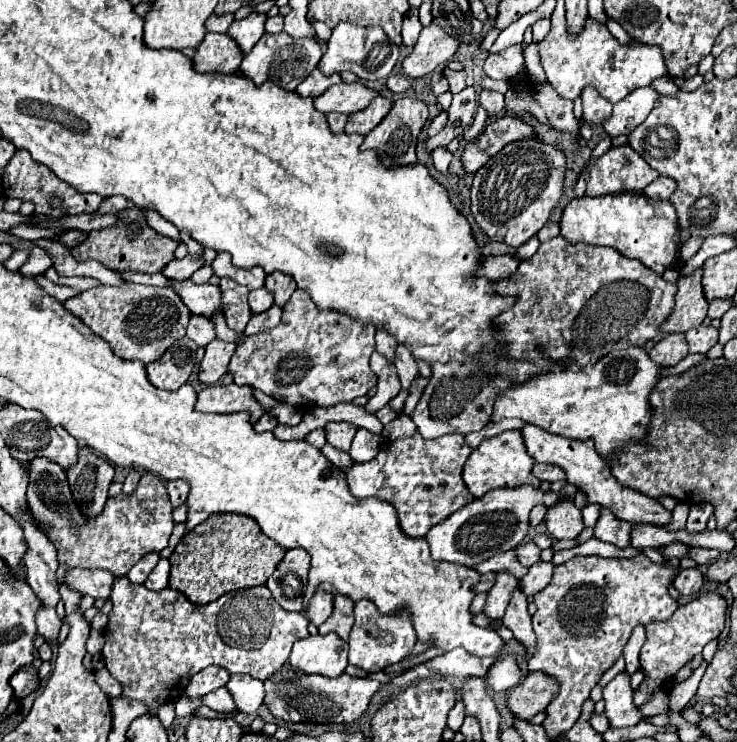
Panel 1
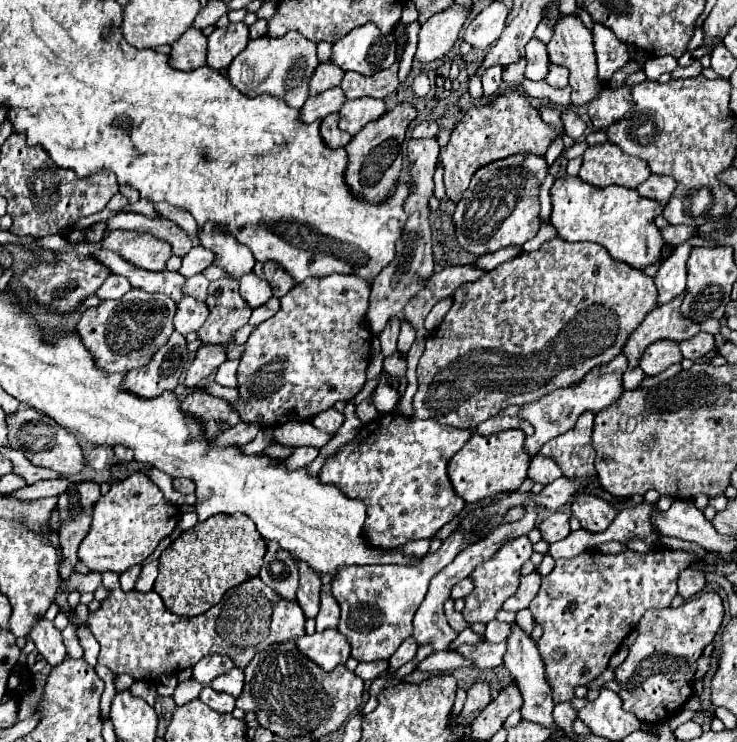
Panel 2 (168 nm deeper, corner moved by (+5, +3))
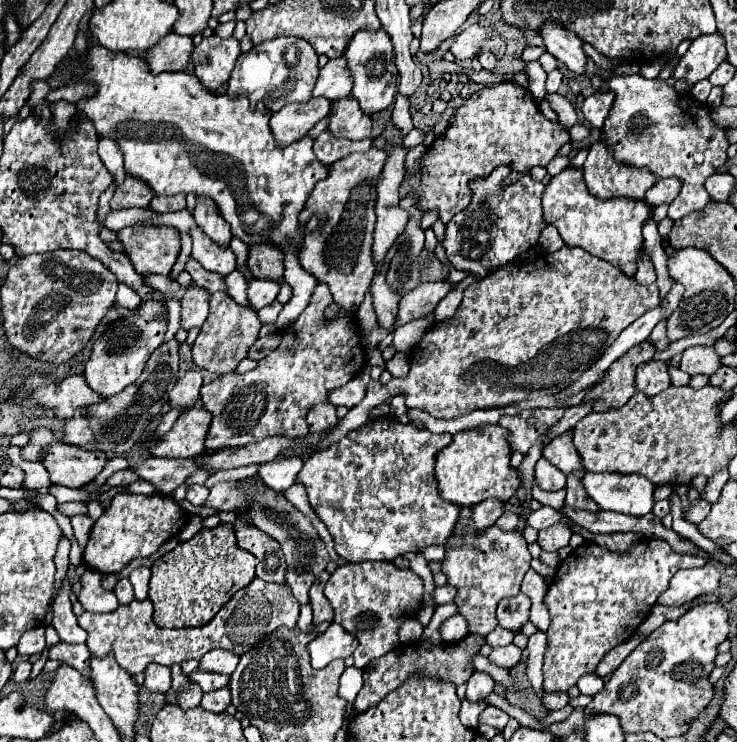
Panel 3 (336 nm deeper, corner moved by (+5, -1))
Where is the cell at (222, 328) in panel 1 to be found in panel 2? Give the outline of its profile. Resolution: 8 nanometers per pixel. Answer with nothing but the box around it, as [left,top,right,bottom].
[186,274,210,302]

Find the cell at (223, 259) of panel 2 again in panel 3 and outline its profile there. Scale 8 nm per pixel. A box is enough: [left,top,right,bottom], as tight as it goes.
[194,196,232,246]

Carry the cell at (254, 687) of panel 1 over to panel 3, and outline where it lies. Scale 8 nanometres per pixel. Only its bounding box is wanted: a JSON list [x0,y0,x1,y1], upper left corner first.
[188,668,230,692]

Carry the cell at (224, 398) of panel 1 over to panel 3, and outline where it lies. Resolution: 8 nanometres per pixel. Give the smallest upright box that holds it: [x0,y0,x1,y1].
[148,406,210,458]

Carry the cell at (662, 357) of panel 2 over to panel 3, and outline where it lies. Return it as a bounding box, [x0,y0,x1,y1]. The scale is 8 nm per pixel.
[636,362,670,396]

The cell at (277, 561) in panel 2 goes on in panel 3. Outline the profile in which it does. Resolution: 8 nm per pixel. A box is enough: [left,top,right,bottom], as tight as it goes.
[217,512,286,584]

